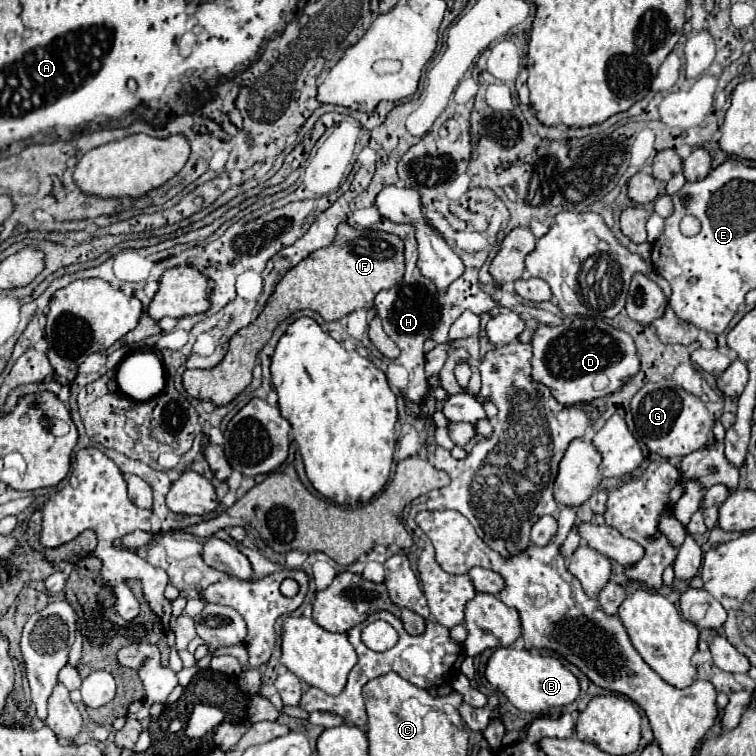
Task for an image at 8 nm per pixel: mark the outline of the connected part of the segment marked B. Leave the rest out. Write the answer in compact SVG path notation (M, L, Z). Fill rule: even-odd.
M499 647L487 661L485 679L499 689L519 711L527 713L541 713L549 707L563 707L577 699L579 695L579 681L577 677L567 671L557 659L543 657L539 653L531 653L525 649L513 647Z

